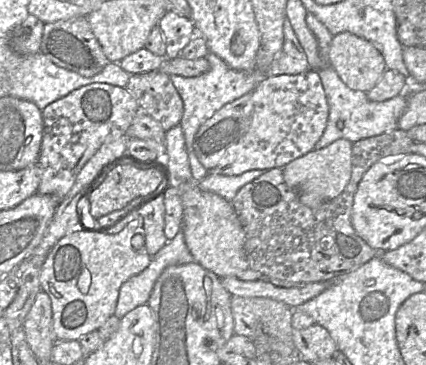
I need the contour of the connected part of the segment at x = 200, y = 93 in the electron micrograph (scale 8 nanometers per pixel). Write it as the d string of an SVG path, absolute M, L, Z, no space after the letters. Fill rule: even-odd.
M211 52L205 58L209 61L210 67L208 71L199 76L170 75L170 79L183 101L183 117L180 125L185 138L191 173L196 182L200 182L209 174L193 149L194 138L200 126L225 104L252 92L259 81L259 75L255 71L235 70Z

